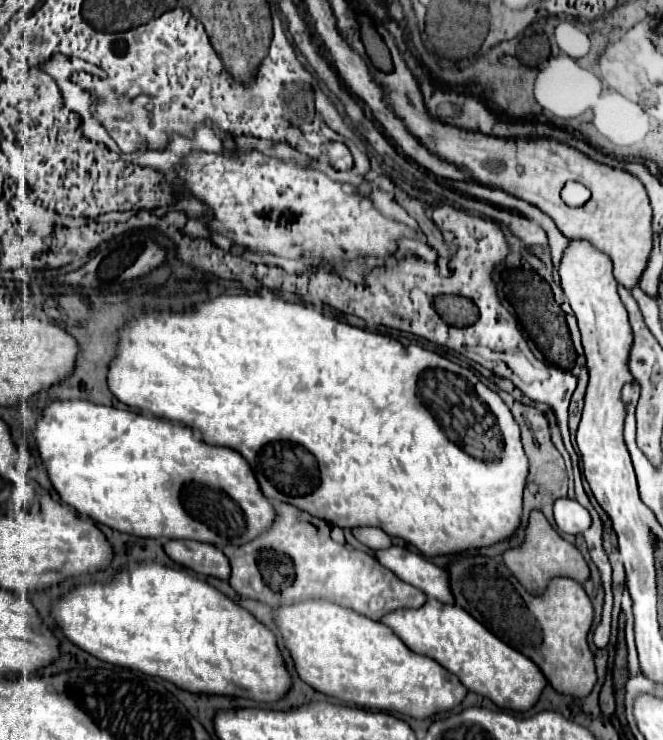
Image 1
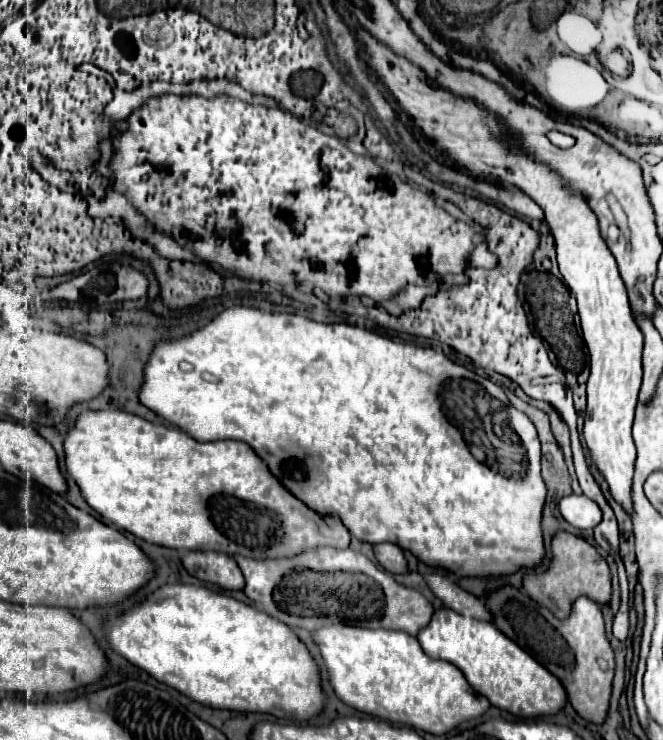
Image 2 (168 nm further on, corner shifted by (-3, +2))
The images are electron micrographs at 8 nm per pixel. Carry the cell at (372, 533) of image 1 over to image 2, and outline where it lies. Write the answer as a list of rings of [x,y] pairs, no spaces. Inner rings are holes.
[[[382,542],[382,544],[374,544],[374,554],[376,560],[388,570],[388,572],[406,572],[406,560],[402,554],[402,548],[392,544],[392,542]]]

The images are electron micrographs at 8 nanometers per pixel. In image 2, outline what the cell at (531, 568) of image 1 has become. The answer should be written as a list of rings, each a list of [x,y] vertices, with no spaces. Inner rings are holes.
[[[556,532],[552,536],[552,560],[544,574],[528,572],[522,576],[522,586],[528,592],[528,596],[536,598],[538,604],[544,604],[550,608],[558,618],[568,616],[572,602],[578,596],[588,596],[598,604],[604,604],[610,600],[610,568],[606,560],[596,552],[592,544],[588,544],[582,536],[570,534],[570,532]]]

